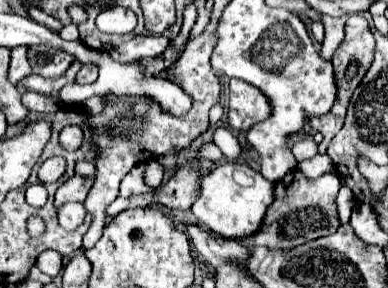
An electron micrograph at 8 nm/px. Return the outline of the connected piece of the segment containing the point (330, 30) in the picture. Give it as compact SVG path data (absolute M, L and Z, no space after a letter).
M322 16L322 23L325 29L322 46L320 46L320 56L322 56L322 58L328 58L328 60L330 60L330 58L332 58L332 54L334 54L334 50L338 50L338 48L340 48L342 36L346 36L346 34L344 34L346 20L348 20L346 16L338 18Z

